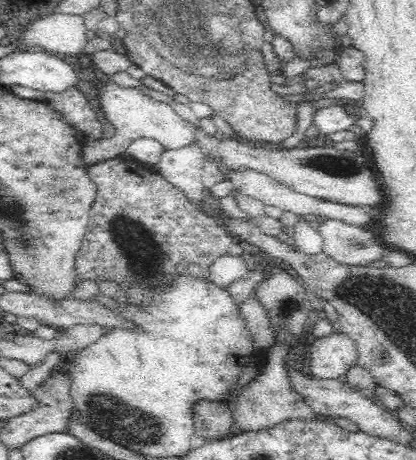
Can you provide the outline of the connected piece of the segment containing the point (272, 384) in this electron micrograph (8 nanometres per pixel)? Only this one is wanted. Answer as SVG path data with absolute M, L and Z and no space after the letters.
M274 342L271 347L272 350L268 354L268 360L266 360L261 374L239 393L236 401L229 405L233 411L236 431L245 433L270 430L289 420L302 420L306 423L326 421L324 416L316 414L312 410L310 404L304 400L304 396L298 394L292 384L290 369L286 364L289 360L290 348L280 342Z

